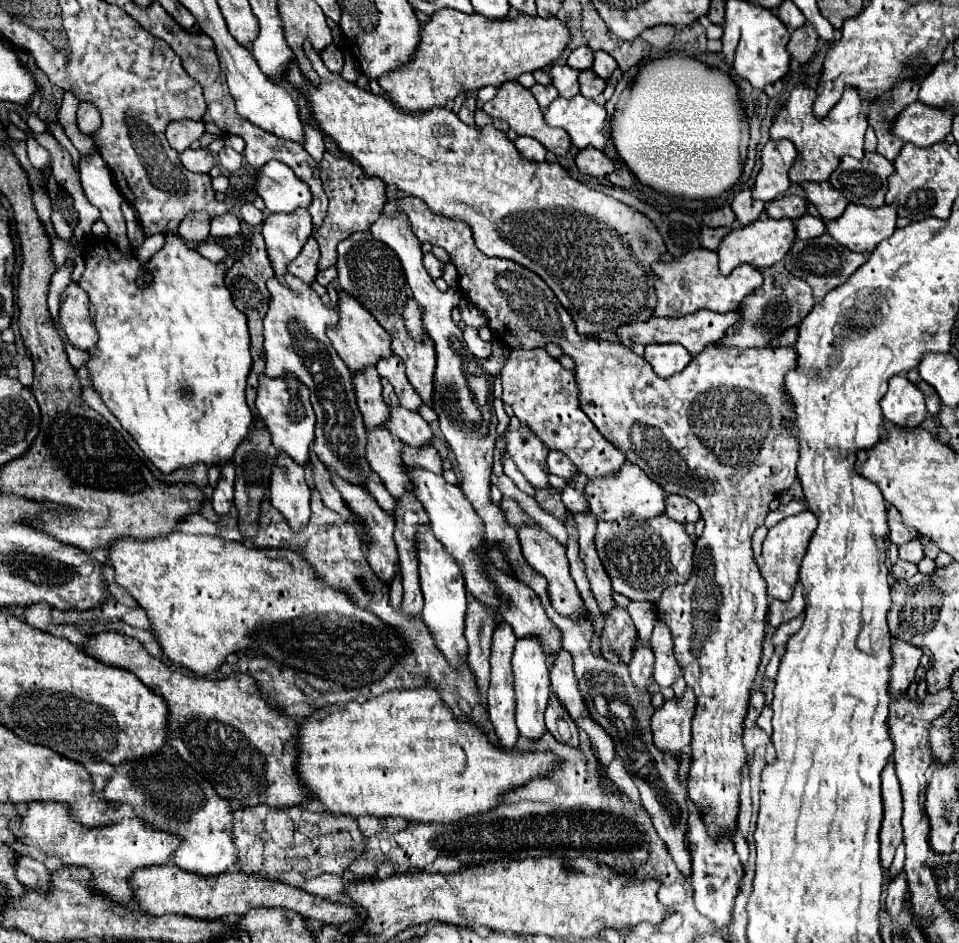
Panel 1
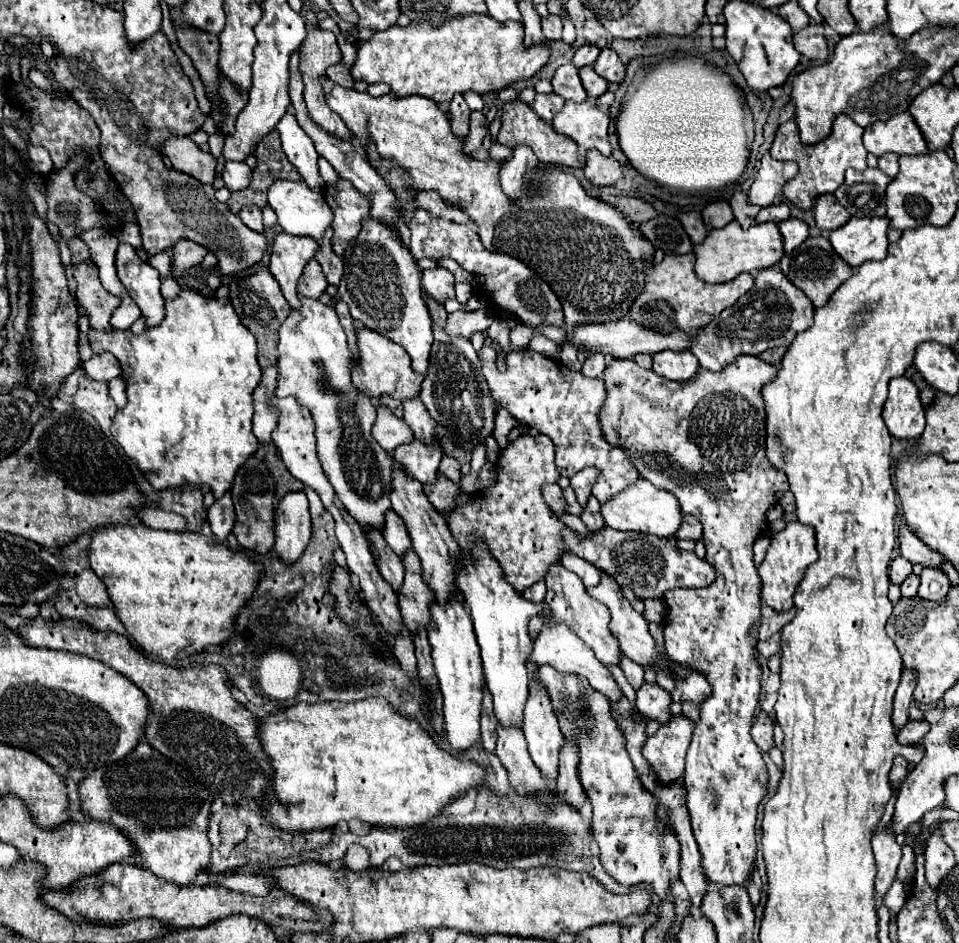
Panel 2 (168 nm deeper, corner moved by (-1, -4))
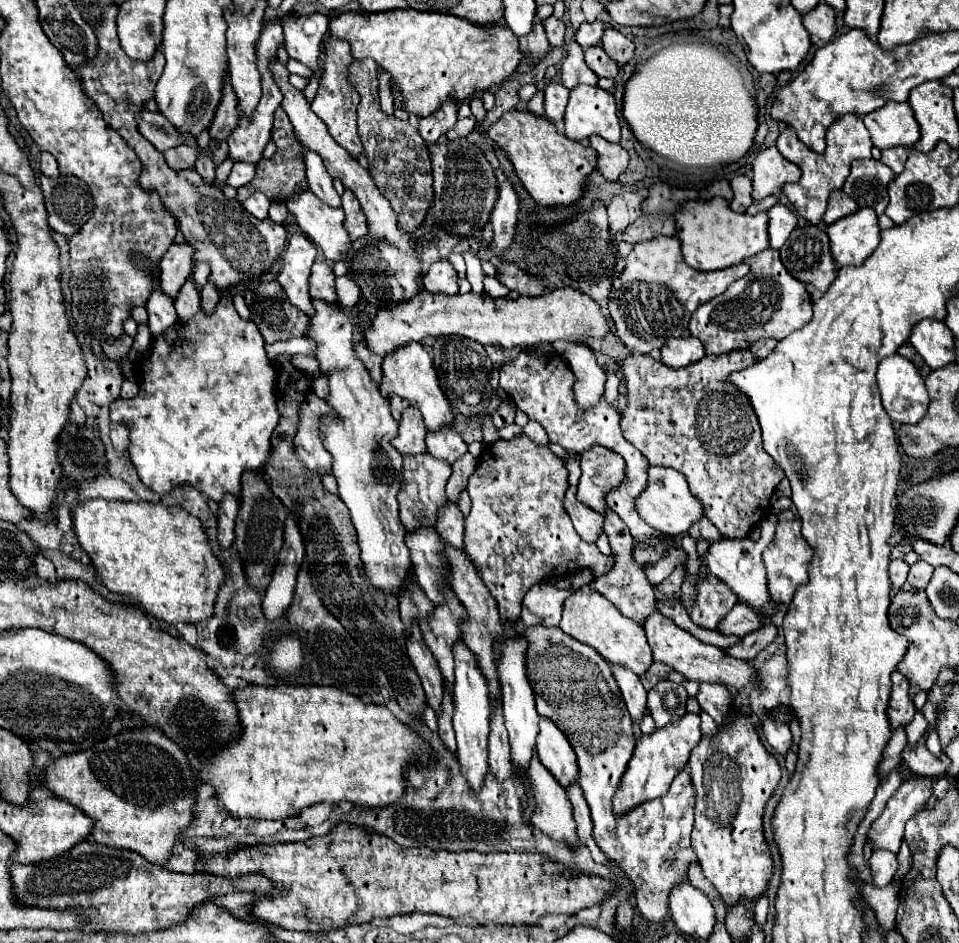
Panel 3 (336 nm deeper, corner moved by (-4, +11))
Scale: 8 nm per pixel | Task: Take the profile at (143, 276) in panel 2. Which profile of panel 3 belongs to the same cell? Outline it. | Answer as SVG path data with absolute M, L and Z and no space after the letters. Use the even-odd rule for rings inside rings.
M156 289L150 295L150 299L146 303L146 311L148 311L148 327L150 327L152 337L164 335L164 331L178 321L174 301L170 297L166 297L160 289Z

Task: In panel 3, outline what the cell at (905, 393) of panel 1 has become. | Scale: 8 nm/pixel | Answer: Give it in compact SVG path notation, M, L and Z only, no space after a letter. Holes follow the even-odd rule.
M902 355L884 357L878 365L878 387L882 393L882 405L892 421L896 423L918 423L928 411L928 393L924 387L924 379L918 369Z

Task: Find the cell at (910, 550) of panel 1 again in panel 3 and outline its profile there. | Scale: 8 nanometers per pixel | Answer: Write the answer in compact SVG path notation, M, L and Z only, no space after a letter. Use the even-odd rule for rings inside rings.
M894 559L888 567L888 573L890 573L890 581L892 581L892 589L894 591L900 591L902 585L906 583L906 577L908 577L908 565L904 559Z

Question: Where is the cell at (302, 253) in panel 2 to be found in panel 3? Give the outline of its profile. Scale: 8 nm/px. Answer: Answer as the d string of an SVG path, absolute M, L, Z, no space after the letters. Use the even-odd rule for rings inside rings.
M292 235L284 255L282 255L282 273L278 277L278 283L288 295L288 301L304 311L308 317L312 317L314 307L308 293L308 277L310 267L316 259L316 245L306 235Z

